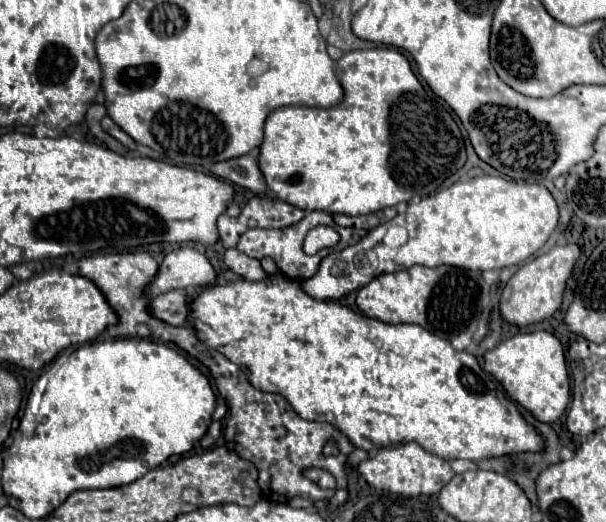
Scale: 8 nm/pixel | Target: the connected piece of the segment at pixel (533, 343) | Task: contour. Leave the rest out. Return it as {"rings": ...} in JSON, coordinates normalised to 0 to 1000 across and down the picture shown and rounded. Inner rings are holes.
{"rings":[[[899,632],[850,640],[840,651],[820,659],[814,670],[800,674],[797,709],[817,720],[843,766],[856,770],[873,785],[889,808],[913,812],[926,801],[939,774],[939,716],[932,697],[932,674],[926,655]]]}

